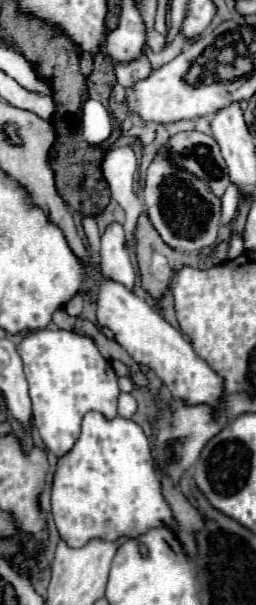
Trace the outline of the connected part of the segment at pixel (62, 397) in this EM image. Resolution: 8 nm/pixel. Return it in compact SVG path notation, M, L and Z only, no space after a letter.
M38 330L24 336L18 344L18 354L24 362L24 374L30 386L32 414L46 448L64 456L80 434L82 416L90 410L104 412L108 418L116 416L118 378L112 364L100 356L98 348L86 336L66 330Z

